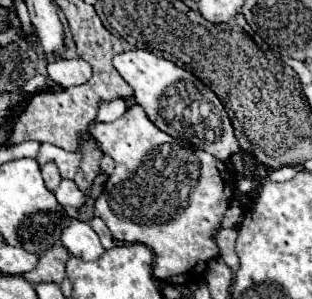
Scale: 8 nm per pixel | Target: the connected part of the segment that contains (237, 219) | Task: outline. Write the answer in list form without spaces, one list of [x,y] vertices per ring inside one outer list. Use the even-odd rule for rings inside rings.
[[[230,206],[230,208],[226,210],[226,214],[224,214],[222,222],[220,222],[220,228],[226,228],[226,226],[238,226],[238,224],[242,222],[242,216],[244,216],[242,208]]]

